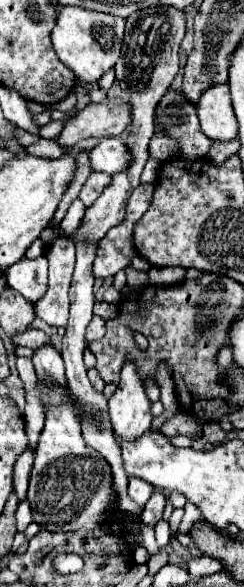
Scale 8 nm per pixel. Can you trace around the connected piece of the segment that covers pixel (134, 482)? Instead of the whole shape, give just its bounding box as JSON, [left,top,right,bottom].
[128,477,154,505]

